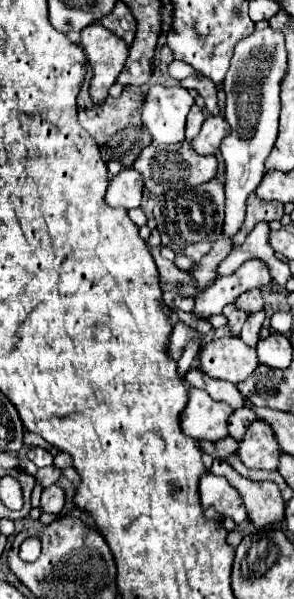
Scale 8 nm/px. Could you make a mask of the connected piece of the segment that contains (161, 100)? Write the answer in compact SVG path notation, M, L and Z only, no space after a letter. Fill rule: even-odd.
M163 85L151 87L143 103L143 123L153 135L153 141L165 143L165 145L185 141L185 117L193 103L195 103L193 97L183 87L163 87Z

